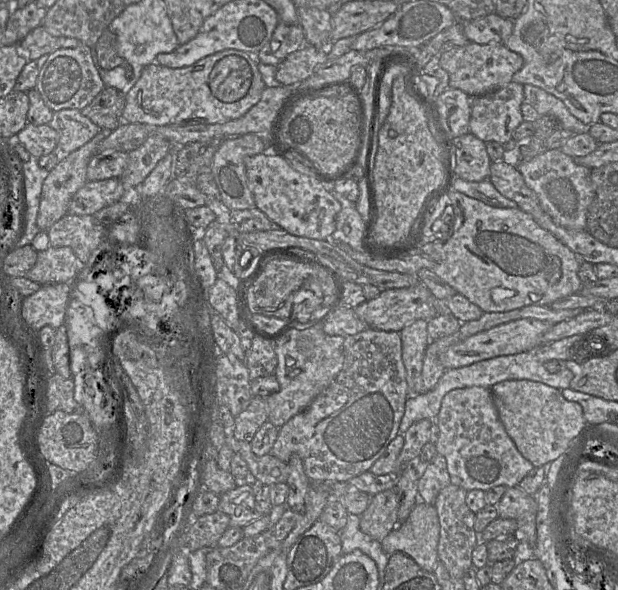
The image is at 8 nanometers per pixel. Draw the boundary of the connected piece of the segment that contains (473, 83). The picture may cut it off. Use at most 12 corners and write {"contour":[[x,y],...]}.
{"contour":[[504,44],[441,53],[449,87],[471,98],[500,89],[523,58]]}

